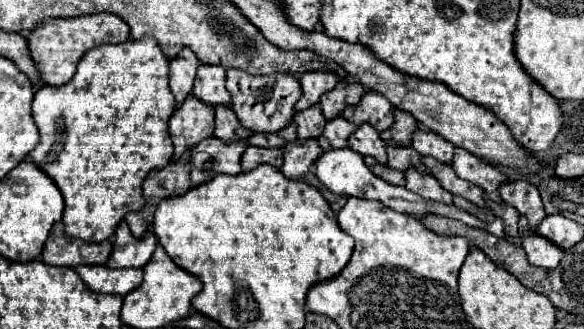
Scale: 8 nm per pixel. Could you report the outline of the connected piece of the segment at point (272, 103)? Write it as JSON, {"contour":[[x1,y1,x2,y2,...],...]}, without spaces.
{"contour":[[234,68,226,70,226,88,232,94,232,108,240,122,252,132,278,132,292,122,294,104,302,96,296,76,290,72,274,72,268,76,252,76]]}

